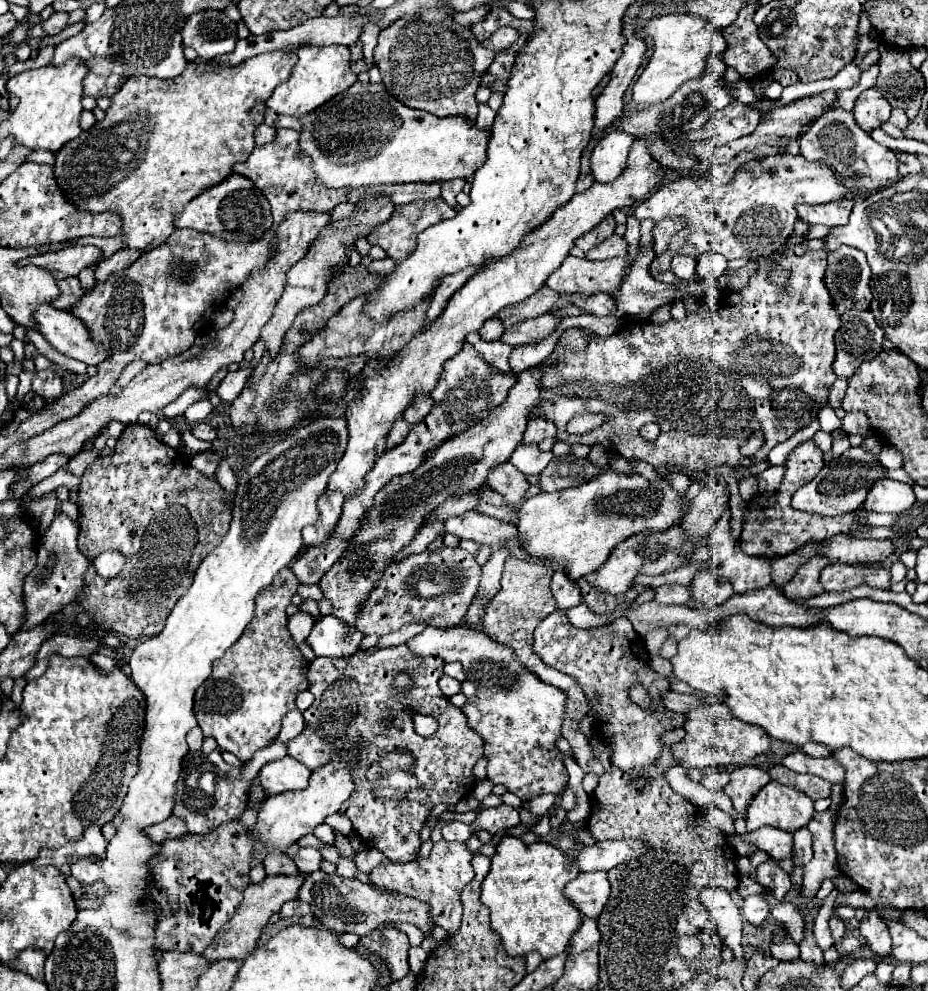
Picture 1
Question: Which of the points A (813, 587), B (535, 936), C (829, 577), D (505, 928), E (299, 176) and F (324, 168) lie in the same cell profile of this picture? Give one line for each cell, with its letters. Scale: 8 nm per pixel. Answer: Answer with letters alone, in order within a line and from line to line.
A
B D
C
E
F

